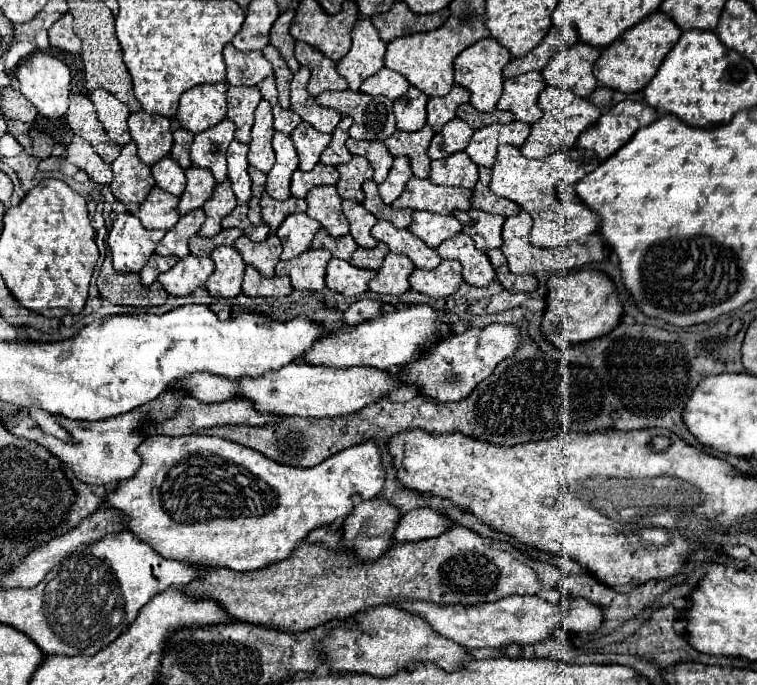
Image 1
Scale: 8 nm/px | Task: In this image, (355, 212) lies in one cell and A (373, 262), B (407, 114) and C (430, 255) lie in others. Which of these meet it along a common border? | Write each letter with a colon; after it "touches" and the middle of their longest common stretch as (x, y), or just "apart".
A: touches (368, 248)
B: apart
C: touches (370, 231)

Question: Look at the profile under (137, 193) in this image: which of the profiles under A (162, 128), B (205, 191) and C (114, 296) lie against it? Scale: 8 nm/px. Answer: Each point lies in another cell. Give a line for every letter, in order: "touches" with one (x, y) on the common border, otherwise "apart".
A: touches (138, 155)
B: apart
C: apart

